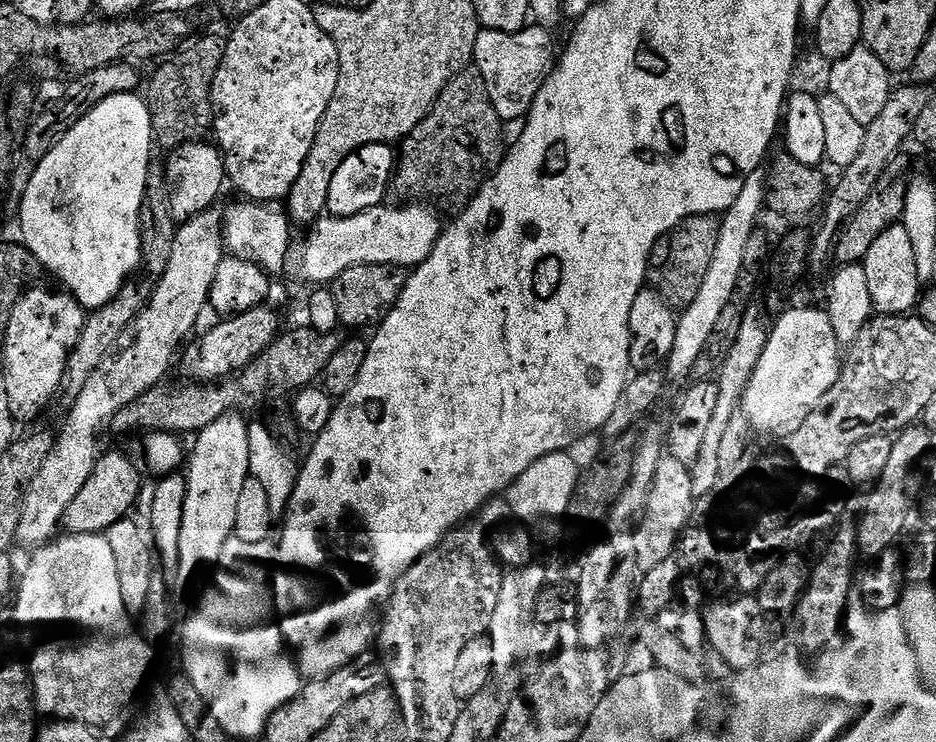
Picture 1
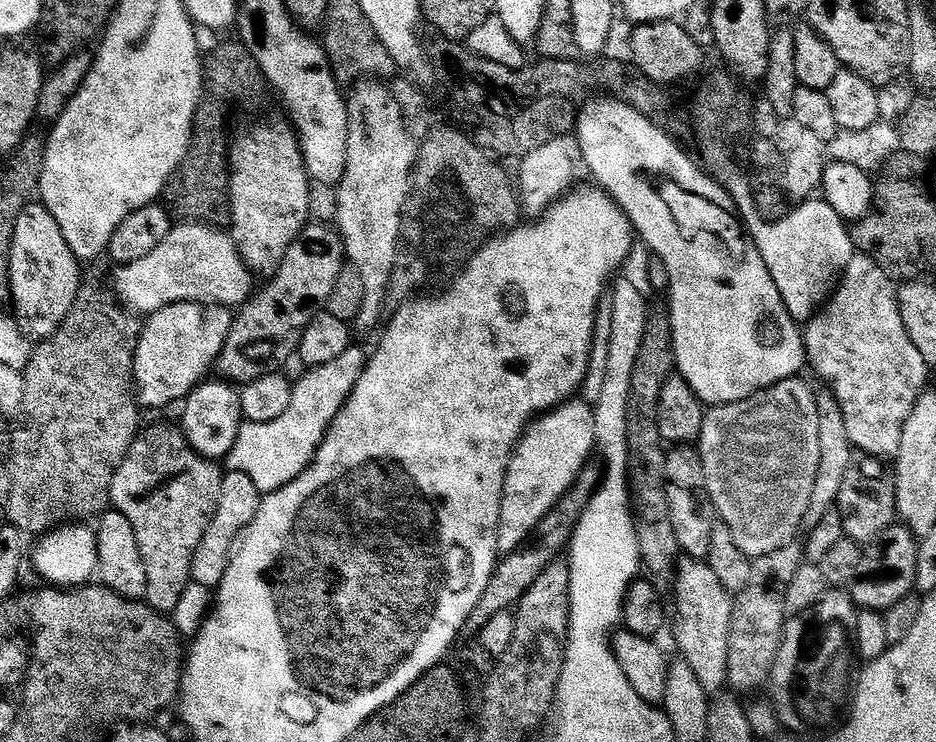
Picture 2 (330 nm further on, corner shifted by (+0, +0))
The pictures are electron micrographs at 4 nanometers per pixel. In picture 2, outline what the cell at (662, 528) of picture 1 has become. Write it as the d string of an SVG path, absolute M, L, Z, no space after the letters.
M687 558L681 559L679 564L677 565L677 573L674 577L674 589L676 588L676 614L678 616L676 620L676 642L678 644L678 648L680 650L679 655L681 659L683 659L694 674L696 674L696 678L703 690L707 693L707 695L714 696L718 693L721 693L725 686L727 685L727 658L728 658L728 633L730 629L730 618L731 618L731 610L733 605L733 599L731 595L727 593L720 582L718 582L718 578L714 575L714 570L707 564L707 561L700 560L689 560Z

